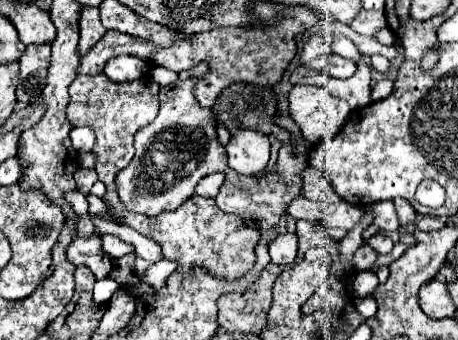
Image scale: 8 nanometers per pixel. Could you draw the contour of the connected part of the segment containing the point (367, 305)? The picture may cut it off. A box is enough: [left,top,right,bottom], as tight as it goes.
[356,296,376,318]

